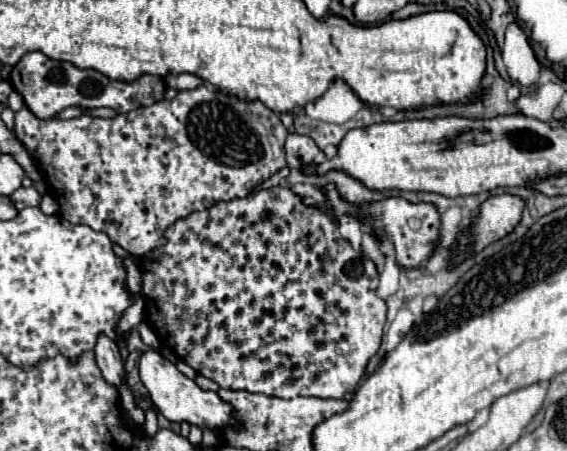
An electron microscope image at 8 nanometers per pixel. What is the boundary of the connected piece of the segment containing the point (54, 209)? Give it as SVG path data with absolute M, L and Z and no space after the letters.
M46 195L42 198L39 208L46 215L54 215L54 214L58 213L60 210L58 201L49 195Z

